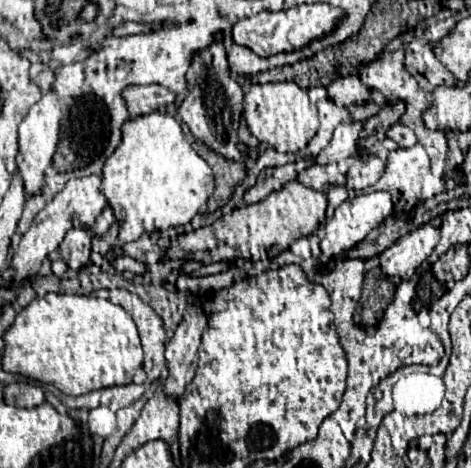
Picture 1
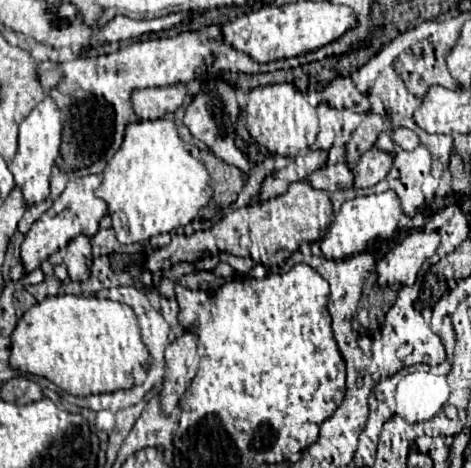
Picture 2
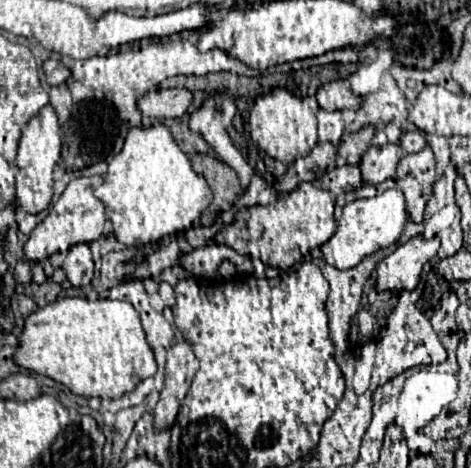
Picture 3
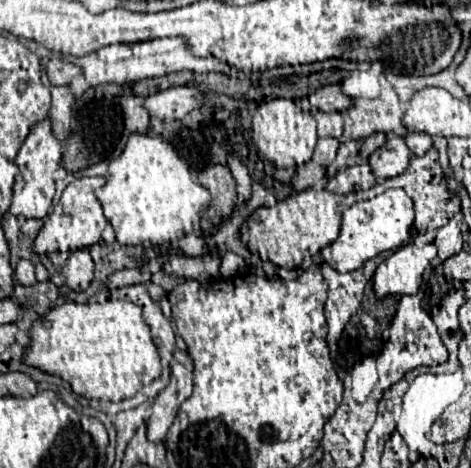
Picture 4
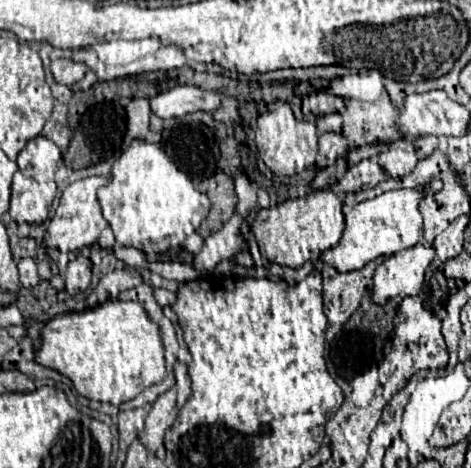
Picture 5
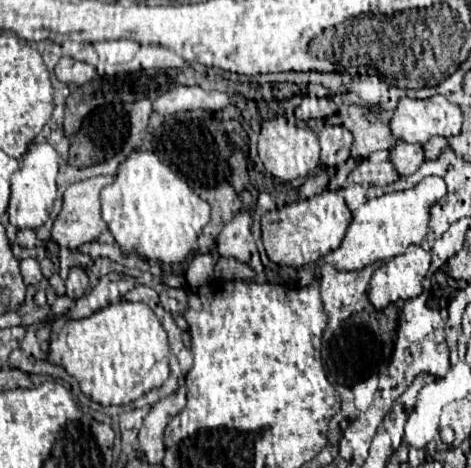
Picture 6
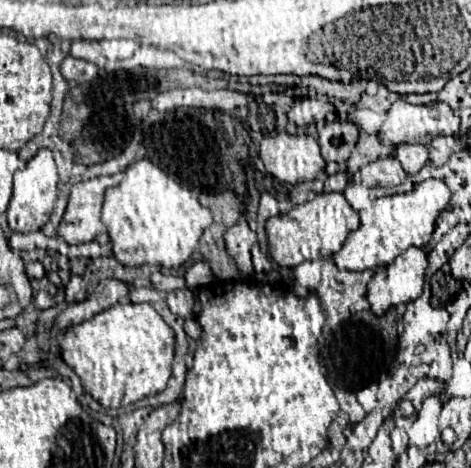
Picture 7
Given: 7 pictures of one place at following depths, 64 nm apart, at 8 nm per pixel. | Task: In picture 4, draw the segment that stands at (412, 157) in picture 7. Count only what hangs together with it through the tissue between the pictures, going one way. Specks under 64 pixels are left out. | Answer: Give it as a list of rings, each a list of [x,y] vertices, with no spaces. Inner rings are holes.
[[[396,136],[388,140],[382,148],[378,148],[370,158],[370,166],[378,178],[392,178],[408,168],[408,160],[412,160],[412,152],[406,146],[404,138]]]

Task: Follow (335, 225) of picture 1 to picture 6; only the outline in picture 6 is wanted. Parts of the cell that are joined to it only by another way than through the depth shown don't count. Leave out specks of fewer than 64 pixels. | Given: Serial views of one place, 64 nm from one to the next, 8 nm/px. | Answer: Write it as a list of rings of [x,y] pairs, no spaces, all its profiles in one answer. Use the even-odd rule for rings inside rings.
[[[428,176],[420,184],[404,192],[392,192],[368,200],[364,206],[354,210],[354,220],[338,250],[328,258],[336,270],[362,270],[378,260],[390,260],[392,256],[404,254],[408,246],[420,244],[428,236],[428,220],[432,204],[438,204],[446,196],[446,184],[442,178]]]

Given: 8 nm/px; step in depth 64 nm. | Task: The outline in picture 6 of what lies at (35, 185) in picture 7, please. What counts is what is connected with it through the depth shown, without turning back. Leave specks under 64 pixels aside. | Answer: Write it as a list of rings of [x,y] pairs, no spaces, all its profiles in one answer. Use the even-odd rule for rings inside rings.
[[[46,142],[32,144],[22,156],[22,168],[12,174],[12,196],[10,196],[10,206],[8,206],[10,224],[14,228],[36,230],[48,220],[54,200],[56,200],[56,176],[58,176],[56,160],[58,160],[56,150]]]

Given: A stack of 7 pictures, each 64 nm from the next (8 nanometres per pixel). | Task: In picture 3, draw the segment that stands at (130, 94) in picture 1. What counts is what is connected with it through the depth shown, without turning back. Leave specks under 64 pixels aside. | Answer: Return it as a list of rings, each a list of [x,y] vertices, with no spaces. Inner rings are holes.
[[[166,88],[166,90],[152,90],[138,98],[138,108],[144,116],[150,116],[152,120],[174,120],[182,118],[194,96],[186,88]]]

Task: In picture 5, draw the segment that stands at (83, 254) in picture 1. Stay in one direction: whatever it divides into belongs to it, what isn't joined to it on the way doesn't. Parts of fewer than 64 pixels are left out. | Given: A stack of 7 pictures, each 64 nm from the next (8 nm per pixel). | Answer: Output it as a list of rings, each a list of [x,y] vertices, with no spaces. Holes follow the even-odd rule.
[[[78,256],[76,260],[72,260],[68,264],[64,280],[66,280],[66,292],[70,296],[82,294],[90,286],[90,262],[84,256]]]

